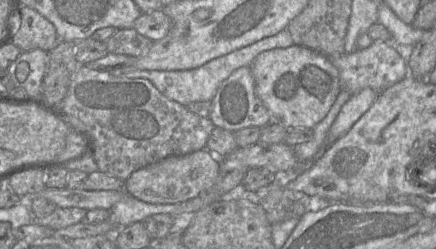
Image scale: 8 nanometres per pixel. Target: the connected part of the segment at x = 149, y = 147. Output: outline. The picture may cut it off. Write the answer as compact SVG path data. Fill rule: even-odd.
M85 65L78 67L59 107L88 139L98 171L123 181L134 171L166 157L184 156L205 149L216 127L209 118L198 116L178 102L167 99L147 79L115 76L109 71L92 70Z

